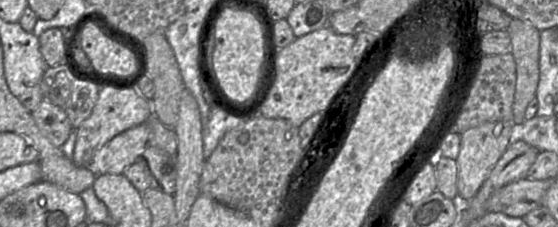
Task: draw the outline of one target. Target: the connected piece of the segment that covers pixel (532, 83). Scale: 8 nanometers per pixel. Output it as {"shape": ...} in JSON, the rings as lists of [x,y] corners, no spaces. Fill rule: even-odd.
{"shape":[[[512,19],[507,31],[516,63],[512,120],[515,125],[521,125],[526,121],[525,110],[528,104],[536,98],[540,77],[540,31],[530,22],[519,19]]]}

